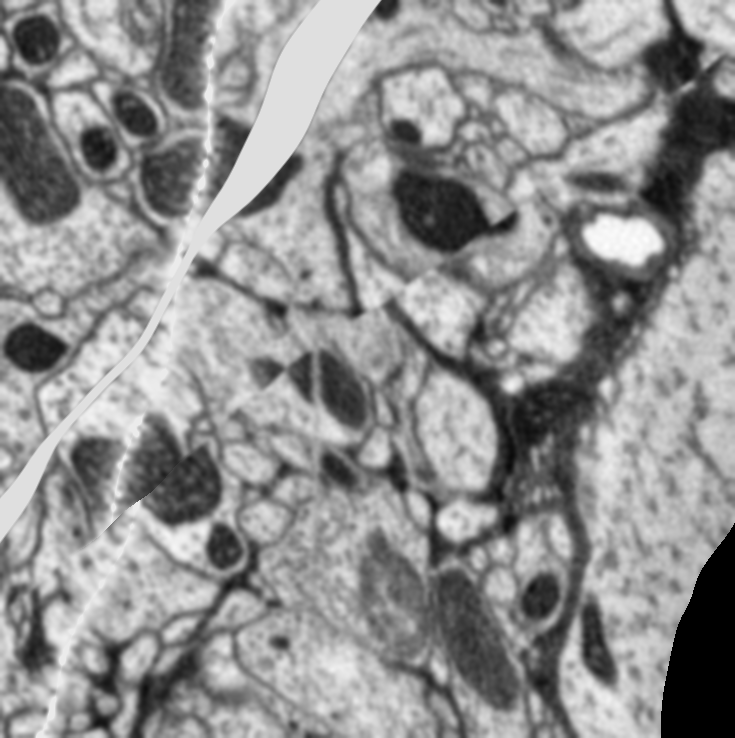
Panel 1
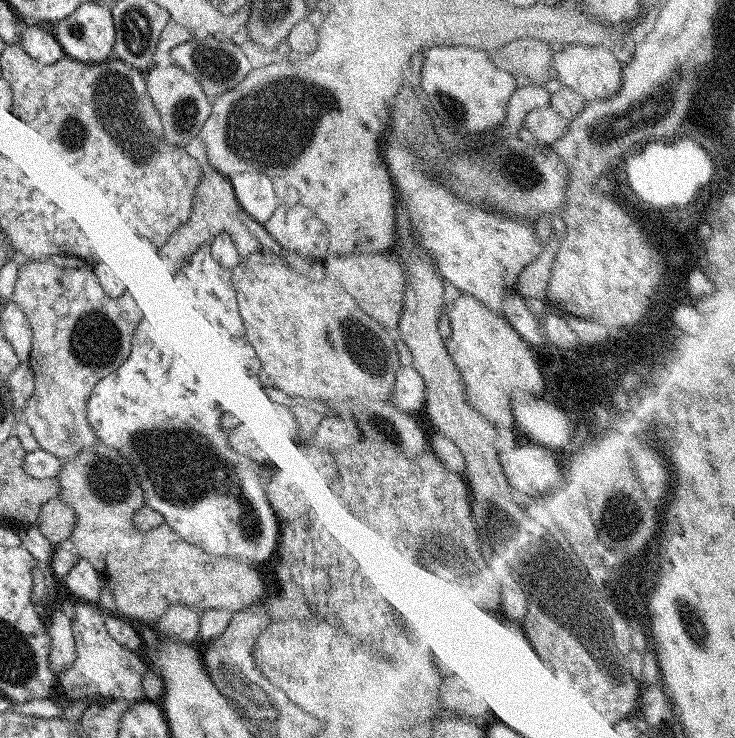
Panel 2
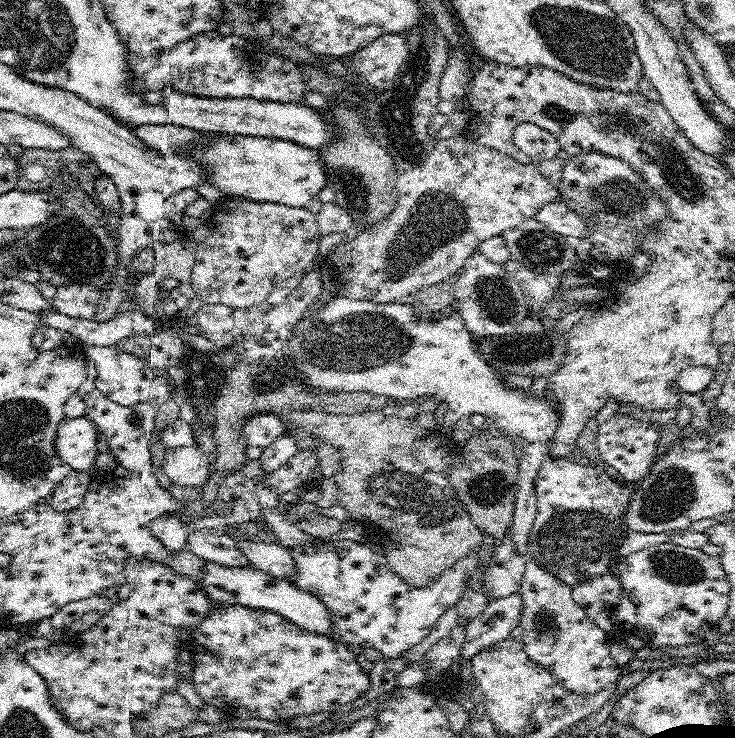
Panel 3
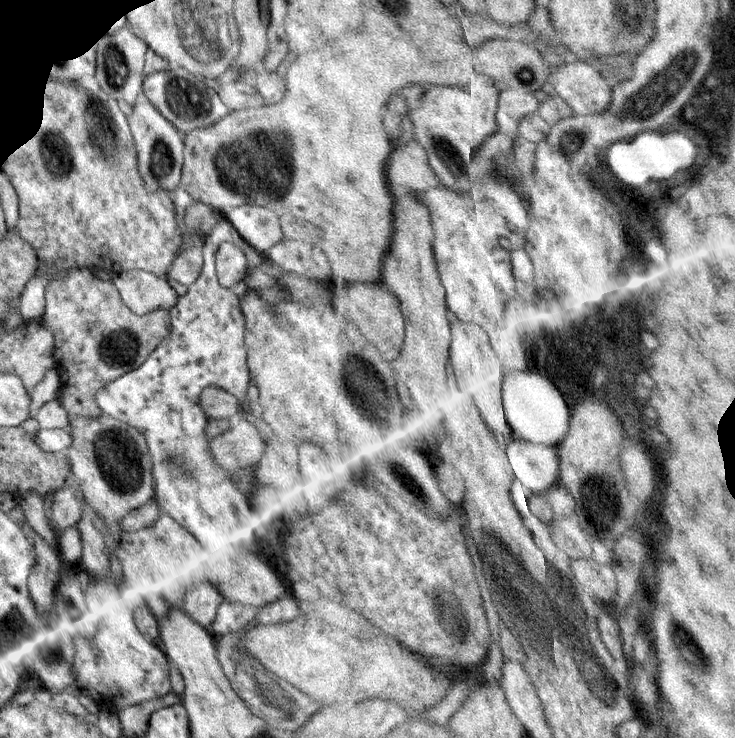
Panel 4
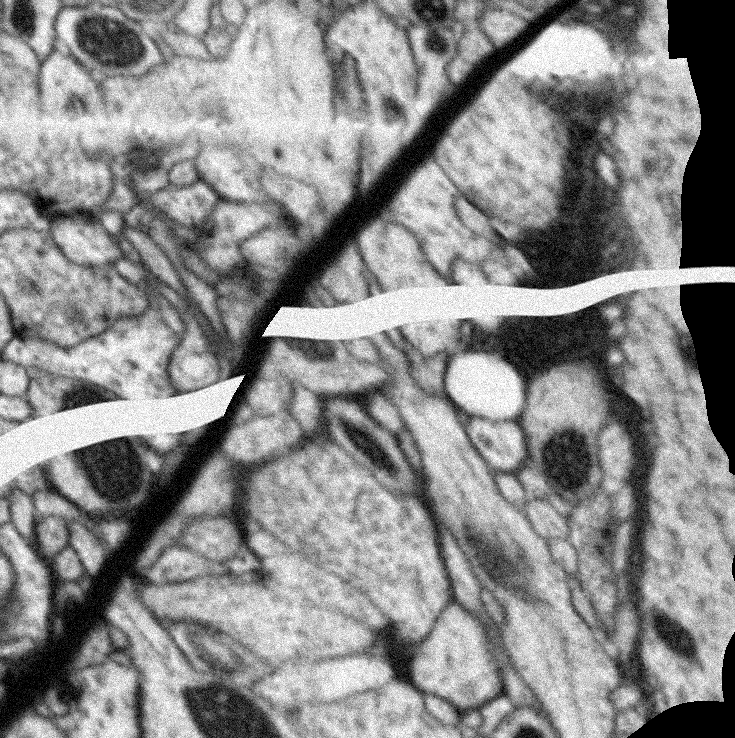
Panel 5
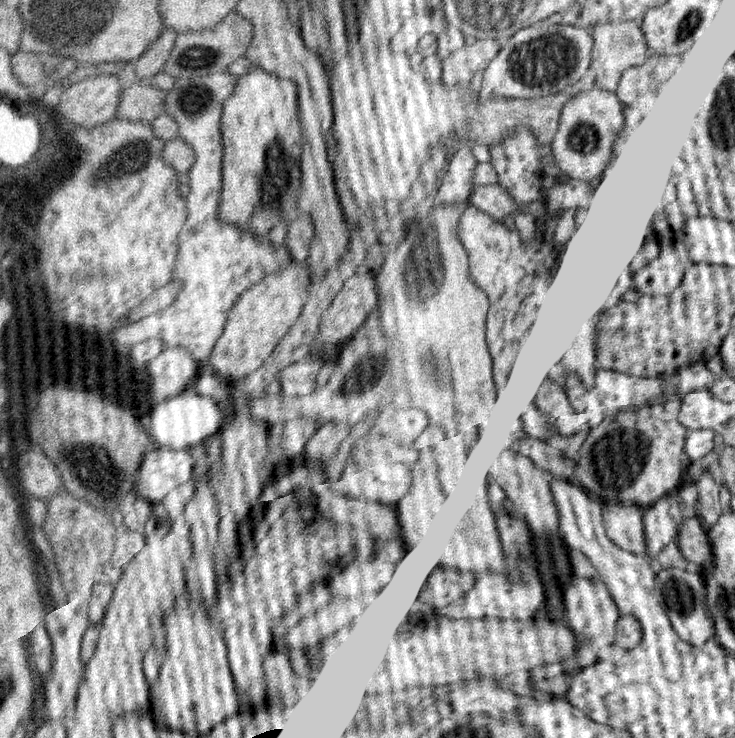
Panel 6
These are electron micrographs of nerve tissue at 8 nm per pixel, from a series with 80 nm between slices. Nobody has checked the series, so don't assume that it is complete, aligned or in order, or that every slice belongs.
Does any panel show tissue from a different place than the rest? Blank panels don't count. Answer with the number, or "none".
3

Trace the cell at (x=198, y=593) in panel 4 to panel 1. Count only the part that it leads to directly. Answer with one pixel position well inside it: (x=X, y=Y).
(x=136, y=660)

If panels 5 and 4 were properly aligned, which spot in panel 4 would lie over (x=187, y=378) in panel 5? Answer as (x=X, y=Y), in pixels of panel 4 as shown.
(x=202, y=412)

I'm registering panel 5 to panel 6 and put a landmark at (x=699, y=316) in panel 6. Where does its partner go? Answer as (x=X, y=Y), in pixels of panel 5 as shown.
(x=30, y=283)

